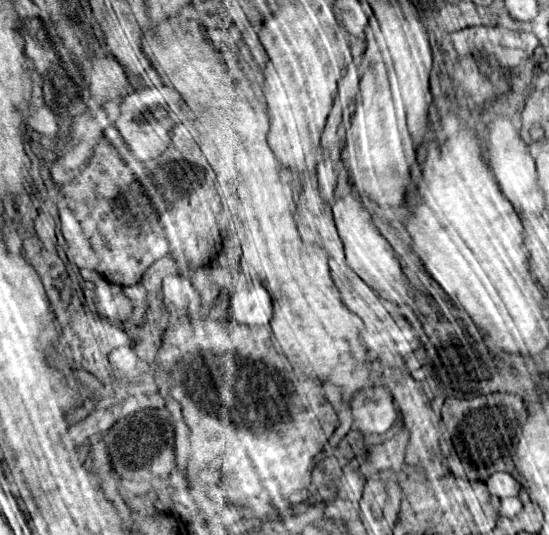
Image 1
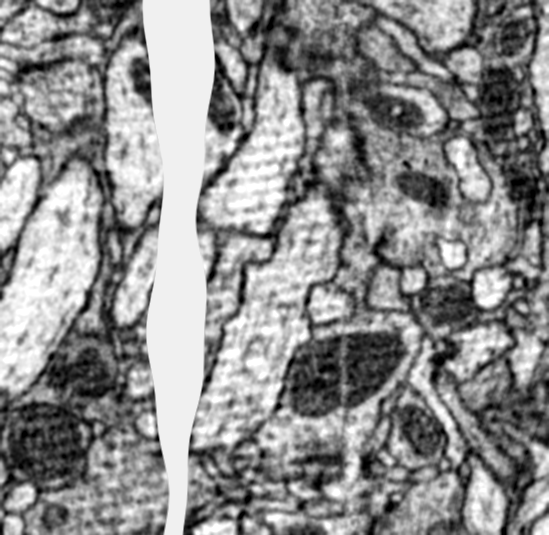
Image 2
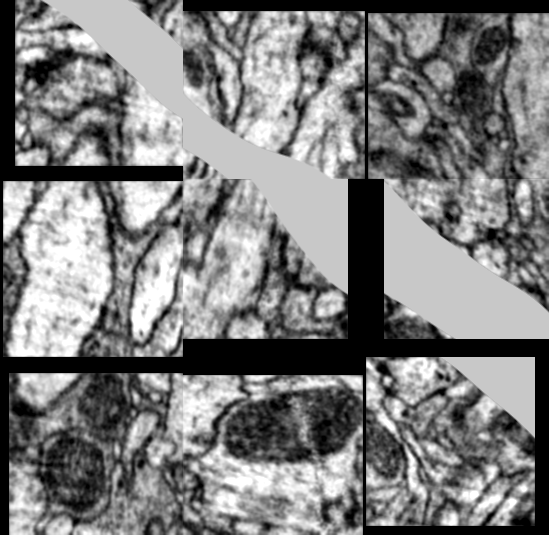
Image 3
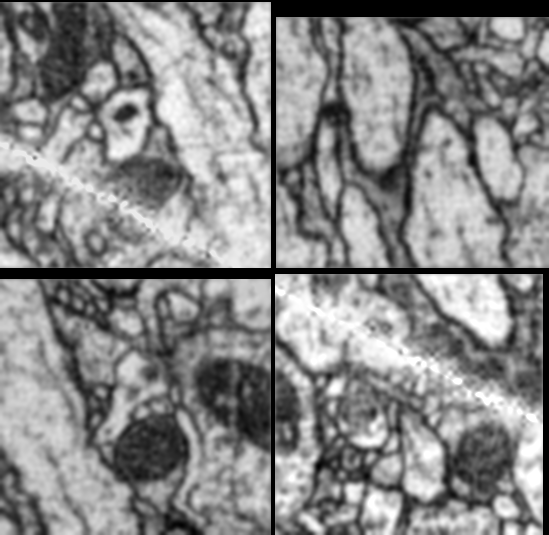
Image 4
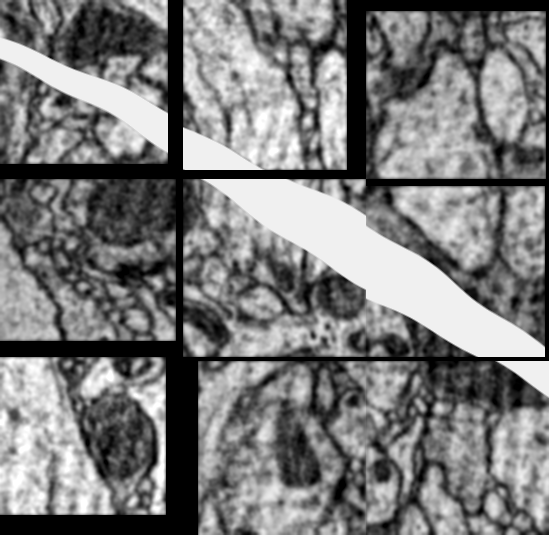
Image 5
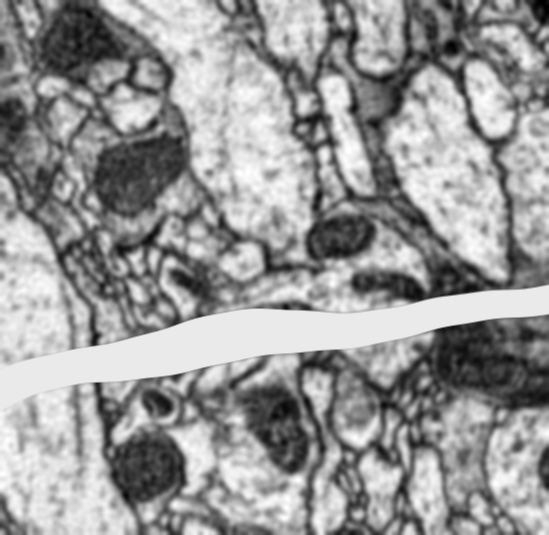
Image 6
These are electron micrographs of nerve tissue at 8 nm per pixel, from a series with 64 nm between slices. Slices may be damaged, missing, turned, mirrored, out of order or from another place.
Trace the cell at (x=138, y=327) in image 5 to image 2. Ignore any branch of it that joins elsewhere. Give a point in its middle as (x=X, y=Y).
(x=488, y=287)

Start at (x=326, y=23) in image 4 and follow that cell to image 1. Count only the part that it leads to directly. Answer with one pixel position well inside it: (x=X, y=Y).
(x=356, y=14)

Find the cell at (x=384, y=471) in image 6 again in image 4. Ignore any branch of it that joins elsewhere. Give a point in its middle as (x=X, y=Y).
(x=382, y=509)

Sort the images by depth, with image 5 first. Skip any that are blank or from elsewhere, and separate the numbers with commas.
5, 6, 4, 1, 3, 2

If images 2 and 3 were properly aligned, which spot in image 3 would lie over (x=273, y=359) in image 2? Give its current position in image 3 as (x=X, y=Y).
(x=208, y=410)

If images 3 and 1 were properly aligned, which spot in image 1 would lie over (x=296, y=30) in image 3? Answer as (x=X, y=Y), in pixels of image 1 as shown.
(x=278, y=44)

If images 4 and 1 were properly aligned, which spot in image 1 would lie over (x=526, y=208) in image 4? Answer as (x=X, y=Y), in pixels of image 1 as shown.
(x=539, y=203)

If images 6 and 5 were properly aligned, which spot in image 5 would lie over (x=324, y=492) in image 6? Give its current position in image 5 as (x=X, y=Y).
(x=331, y=502)

